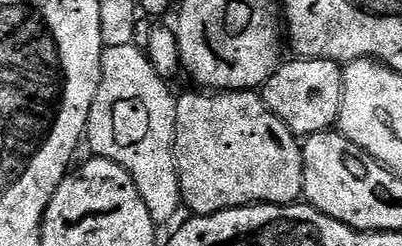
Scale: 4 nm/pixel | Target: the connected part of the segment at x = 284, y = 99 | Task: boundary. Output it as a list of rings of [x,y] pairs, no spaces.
[[[286,59],[263,86],[266,106],[298,138],[332,129],[337,122],[337,111],[341,108],[342,65],[335,60],[292,59]]]

